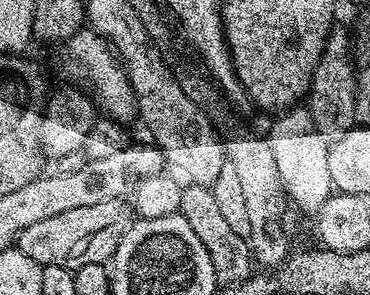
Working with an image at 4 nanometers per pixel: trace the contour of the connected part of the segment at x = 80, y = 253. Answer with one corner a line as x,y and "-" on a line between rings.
115,200
104,204
91,204
89,208
72,208
68,212
60,212
60,216
48,216
48,220
39,220
37,224
24,228
24,232
20,232
17,236
16,248
40,267
59,266
76,271
84,268
84,264
109,263
114,257
120,240
129,232
131,225
132,210
125,201

